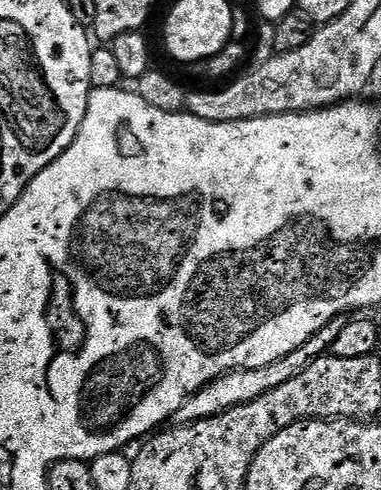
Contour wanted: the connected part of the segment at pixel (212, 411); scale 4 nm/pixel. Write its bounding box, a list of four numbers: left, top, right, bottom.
[174,318,345,425]

